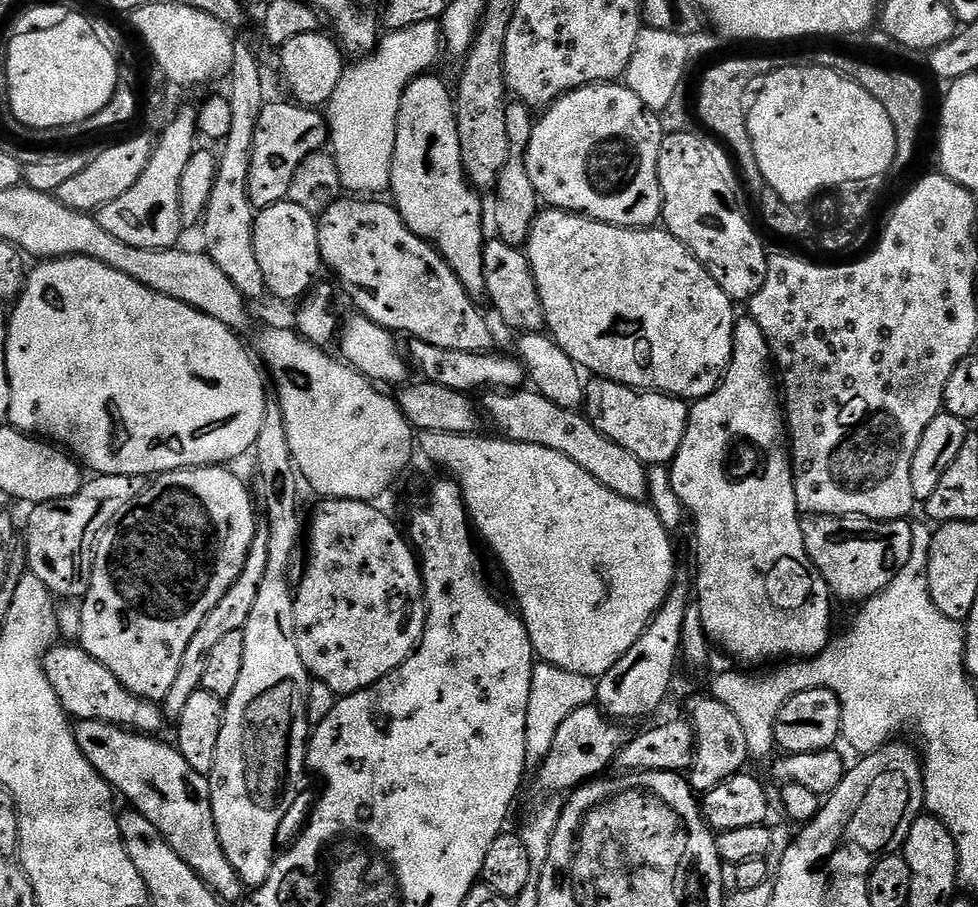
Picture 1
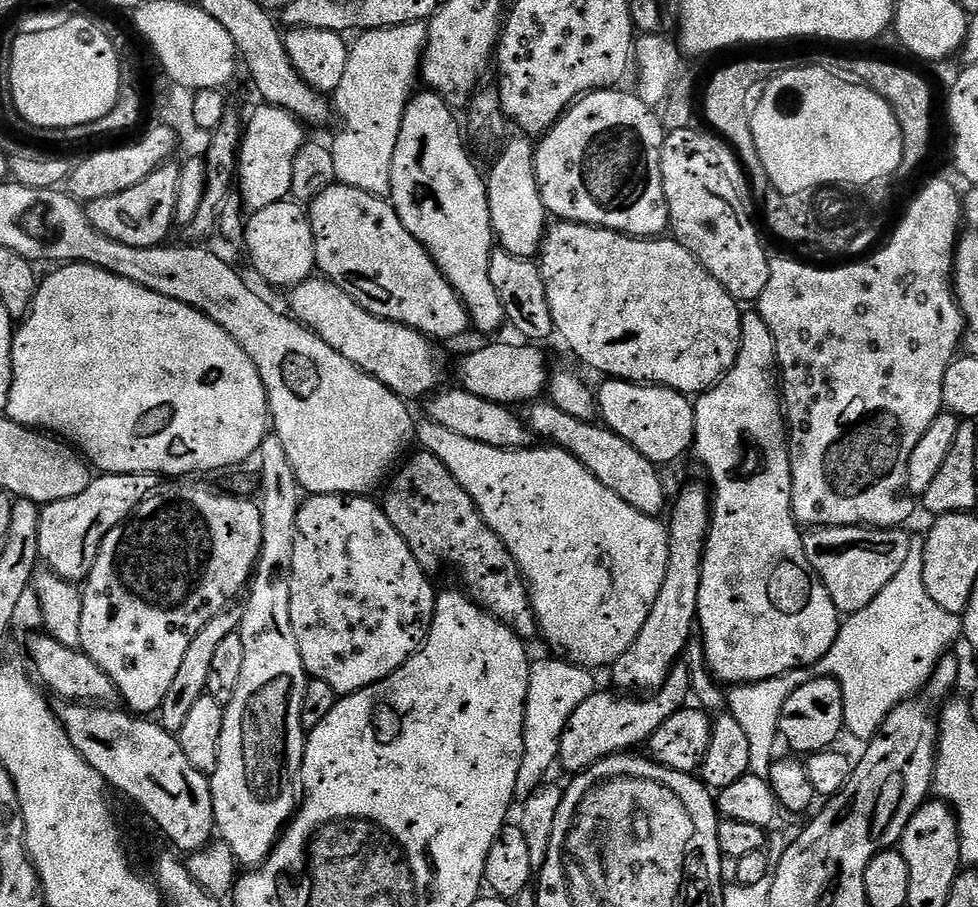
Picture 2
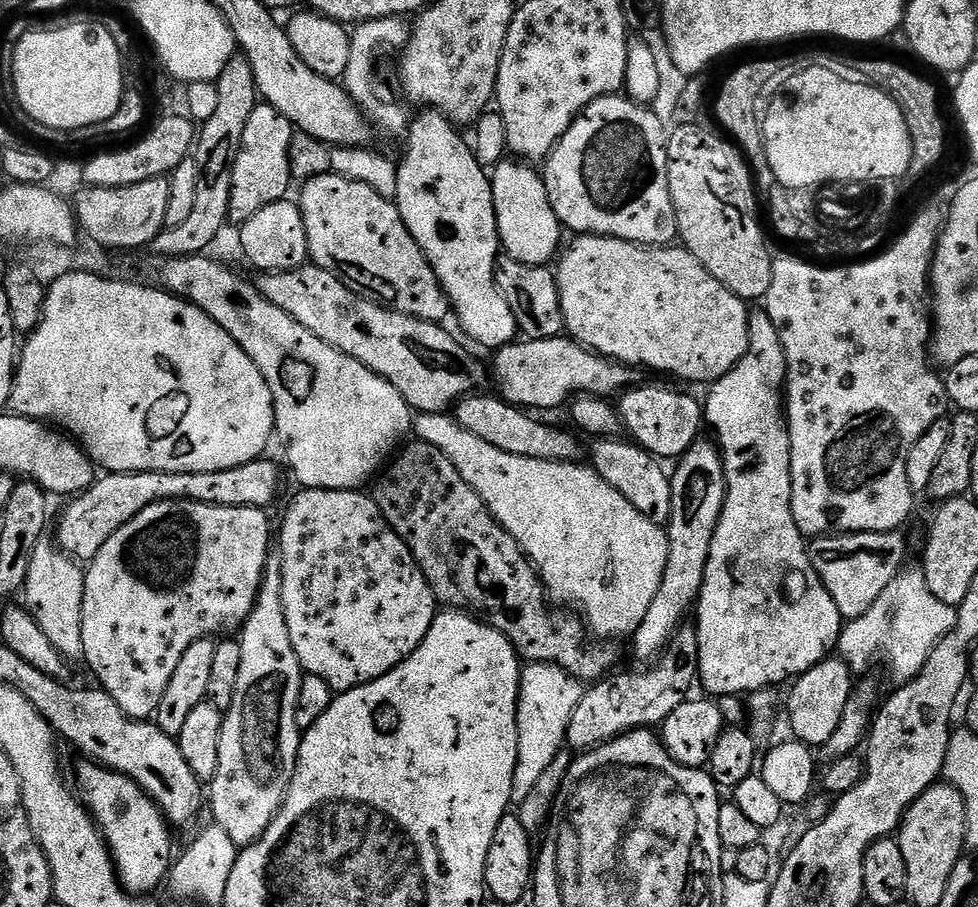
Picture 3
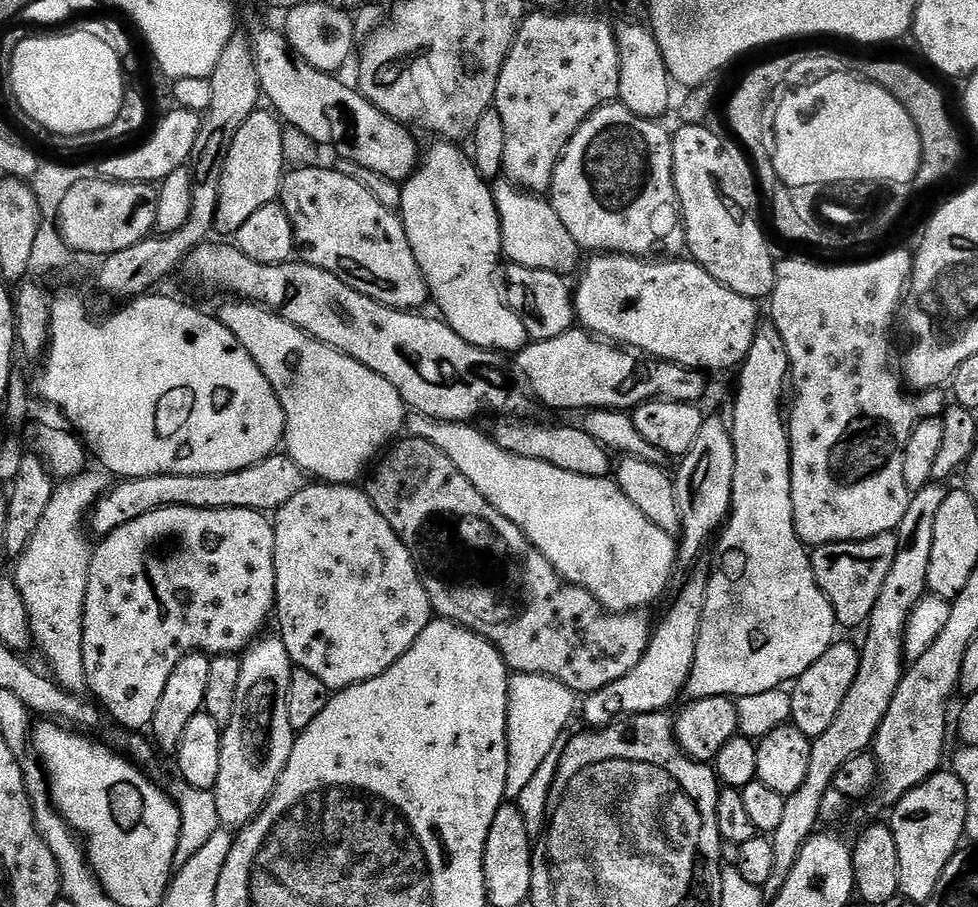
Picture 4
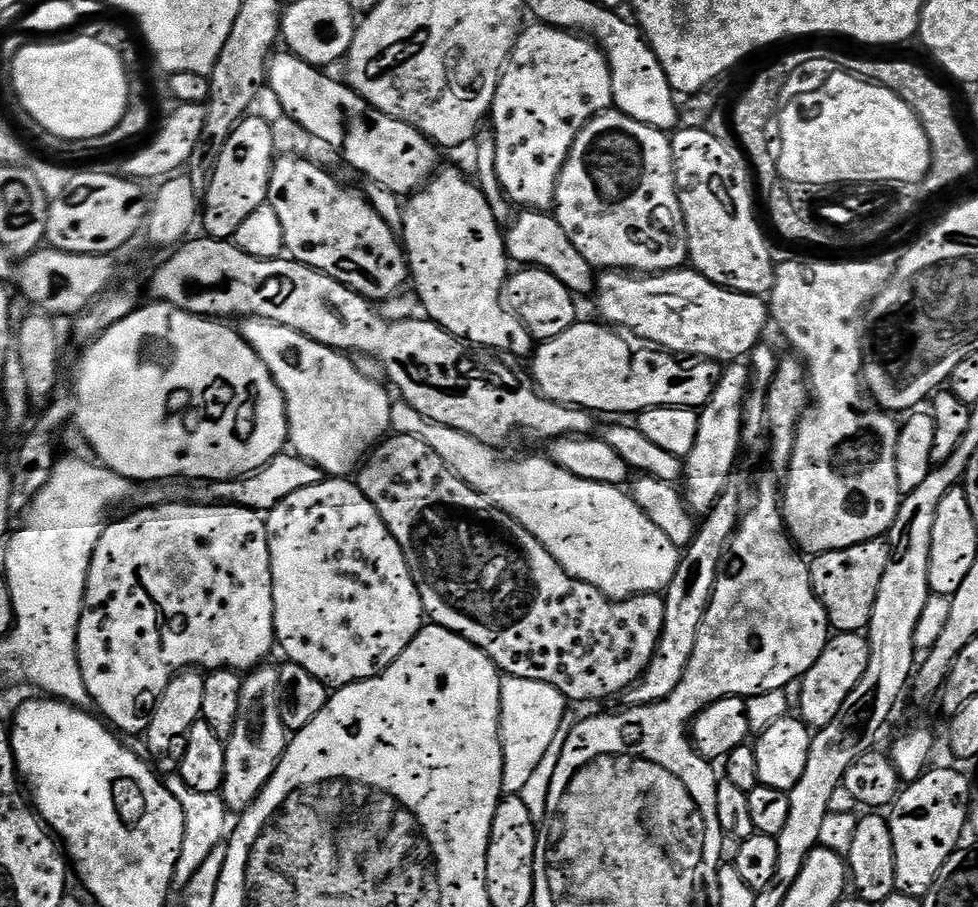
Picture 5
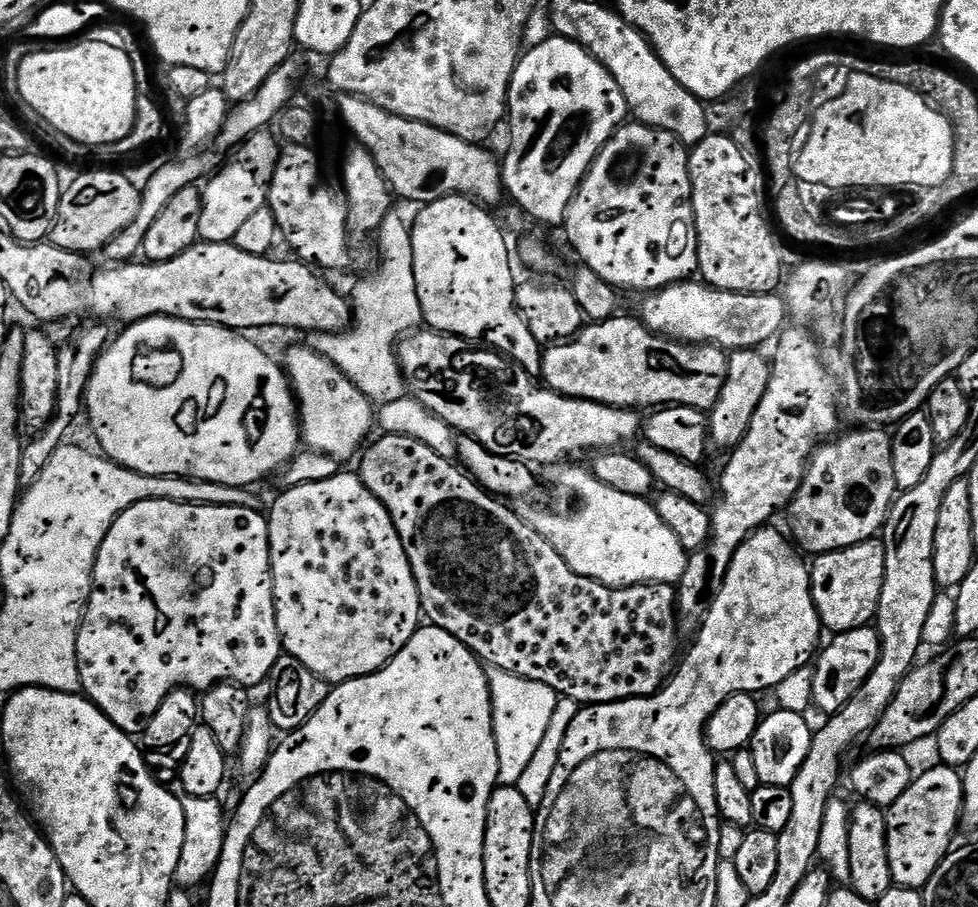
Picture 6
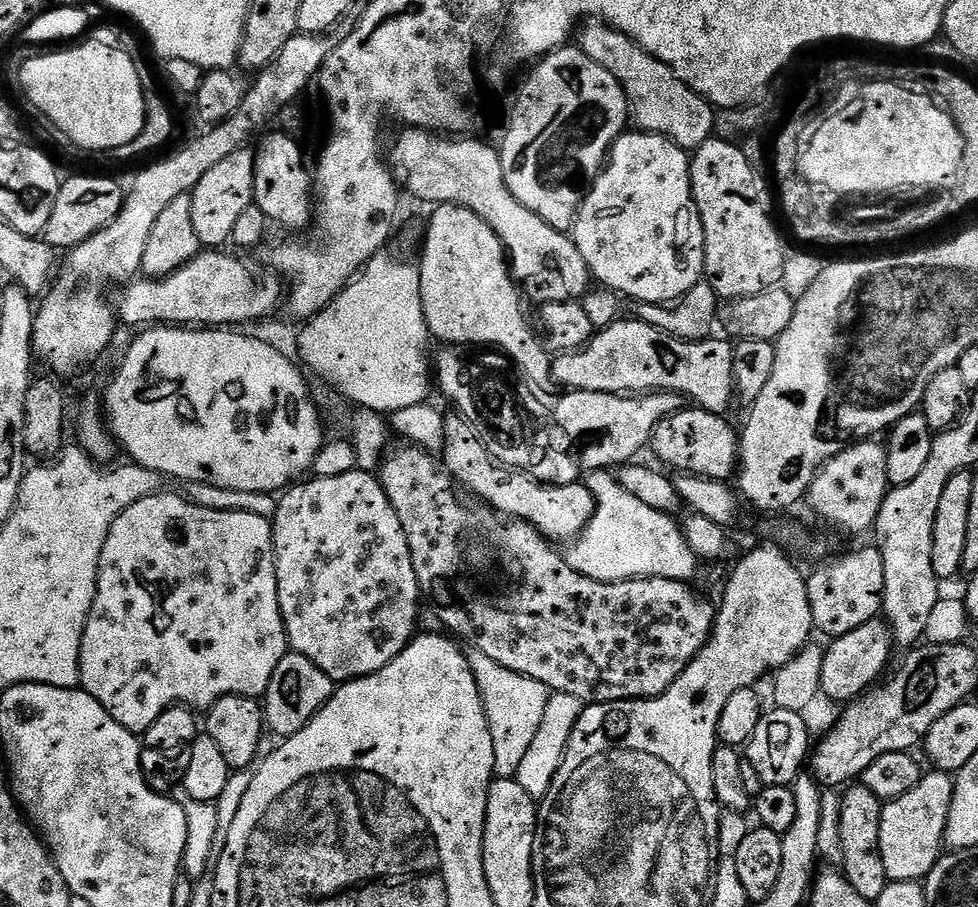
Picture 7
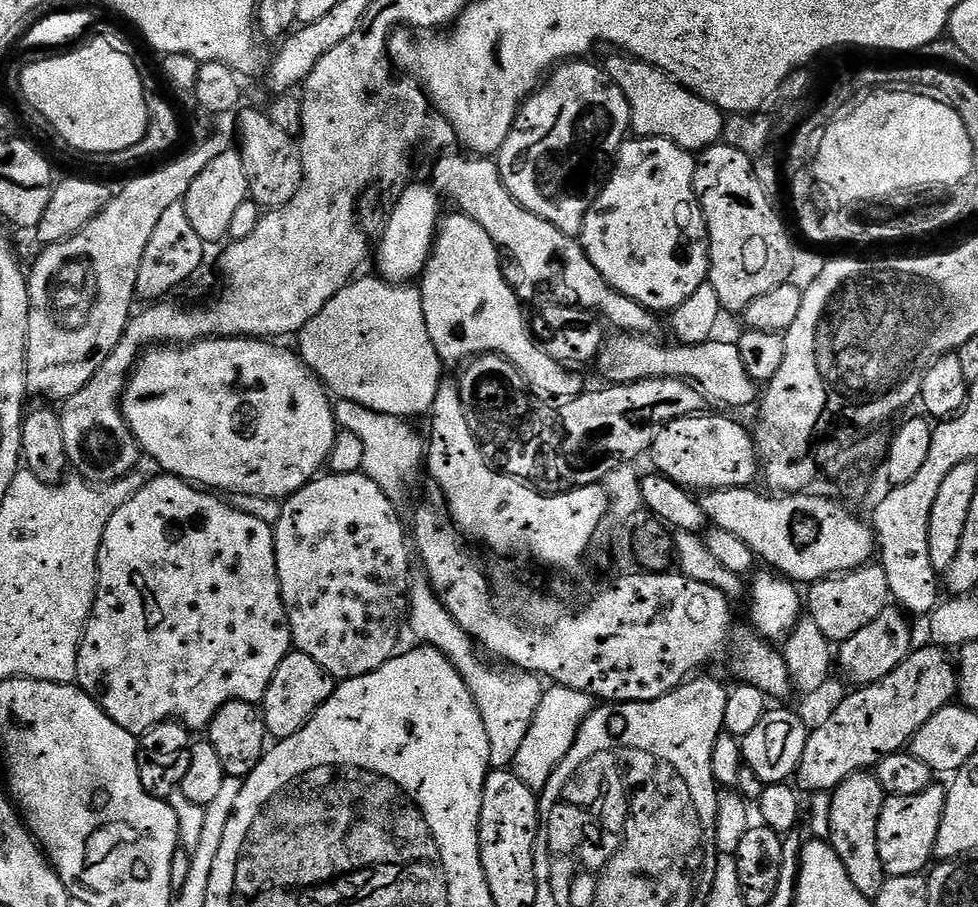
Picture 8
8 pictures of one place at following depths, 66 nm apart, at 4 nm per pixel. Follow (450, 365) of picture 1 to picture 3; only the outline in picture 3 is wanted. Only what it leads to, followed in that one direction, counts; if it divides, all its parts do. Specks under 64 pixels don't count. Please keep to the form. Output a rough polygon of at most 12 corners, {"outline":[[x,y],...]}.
{"outline":[[561,334],[495,349],[517,408],[612,398],[633,369]]}

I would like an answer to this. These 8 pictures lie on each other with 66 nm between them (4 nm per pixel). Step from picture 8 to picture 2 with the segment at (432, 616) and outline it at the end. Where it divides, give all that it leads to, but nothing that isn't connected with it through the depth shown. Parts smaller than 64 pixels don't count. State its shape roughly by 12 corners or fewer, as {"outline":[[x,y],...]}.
{"outline":[[563,658],[530,667],[516,800],[530,866],[548,857],[570,714],[598,684]]}

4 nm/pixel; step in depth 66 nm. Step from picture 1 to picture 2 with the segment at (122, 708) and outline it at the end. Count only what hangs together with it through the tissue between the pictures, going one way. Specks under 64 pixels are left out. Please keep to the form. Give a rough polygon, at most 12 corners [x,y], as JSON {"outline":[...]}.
{"outline":[[32,636],[39,683],[64,702],[111,705],[112,679],[80,648]]}

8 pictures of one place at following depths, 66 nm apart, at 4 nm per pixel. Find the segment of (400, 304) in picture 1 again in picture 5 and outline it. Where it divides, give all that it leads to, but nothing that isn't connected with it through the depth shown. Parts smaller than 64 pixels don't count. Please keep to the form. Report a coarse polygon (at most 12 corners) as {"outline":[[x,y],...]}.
{"outline":[[281,156],[285,253],[373,302],[410,273],[367,196]]}

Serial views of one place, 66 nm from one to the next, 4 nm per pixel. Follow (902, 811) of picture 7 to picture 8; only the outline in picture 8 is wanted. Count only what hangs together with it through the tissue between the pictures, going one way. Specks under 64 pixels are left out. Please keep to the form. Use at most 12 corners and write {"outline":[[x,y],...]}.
{"outline":[[943,787],[888,796],[878,856],[888,876],[933,863]]}

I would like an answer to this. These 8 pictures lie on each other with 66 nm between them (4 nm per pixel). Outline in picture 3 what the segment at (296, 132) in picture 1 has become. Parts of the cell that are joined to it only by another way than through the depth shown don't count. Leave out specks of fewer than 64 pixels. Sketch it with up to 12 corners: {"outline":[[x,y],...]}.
{"outline":[[257,103],[228,211],[248,220],[289,195],[292,123]]}

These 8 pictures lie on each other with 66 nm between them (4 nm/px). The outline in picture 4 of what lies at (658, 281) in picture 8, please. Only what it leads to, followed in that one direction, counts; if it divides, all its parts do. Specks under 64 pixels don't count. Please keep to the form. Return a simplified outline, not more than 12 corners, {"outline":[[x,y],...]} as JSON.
{"outline":[[619,102],[564,148],[550,203],[585,253],[676,258],[672,142]]}

